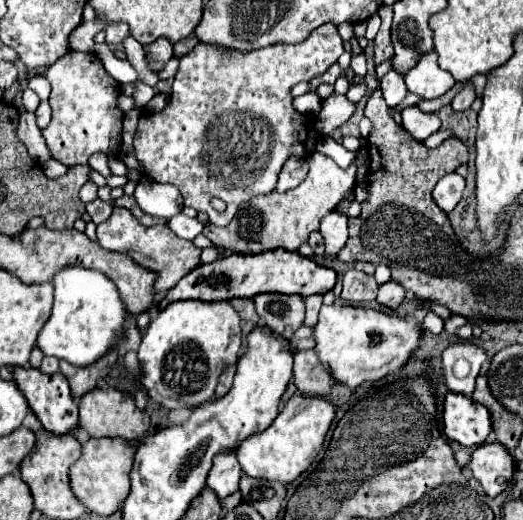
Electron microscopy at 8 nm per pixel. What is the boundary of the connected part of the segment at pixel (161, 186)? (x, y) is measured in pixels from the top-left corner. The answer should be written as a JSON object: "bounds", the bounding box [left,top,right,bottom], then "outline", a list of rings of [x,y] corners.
{"bounds":[134,181,182,217],"outline":[[[140,181],[134,197],[138,201],[138,205],[156,217],[174,217],[174,213],[182,211],[182,195],[174,185],[168,183],[156,183],[156,181]]]}

